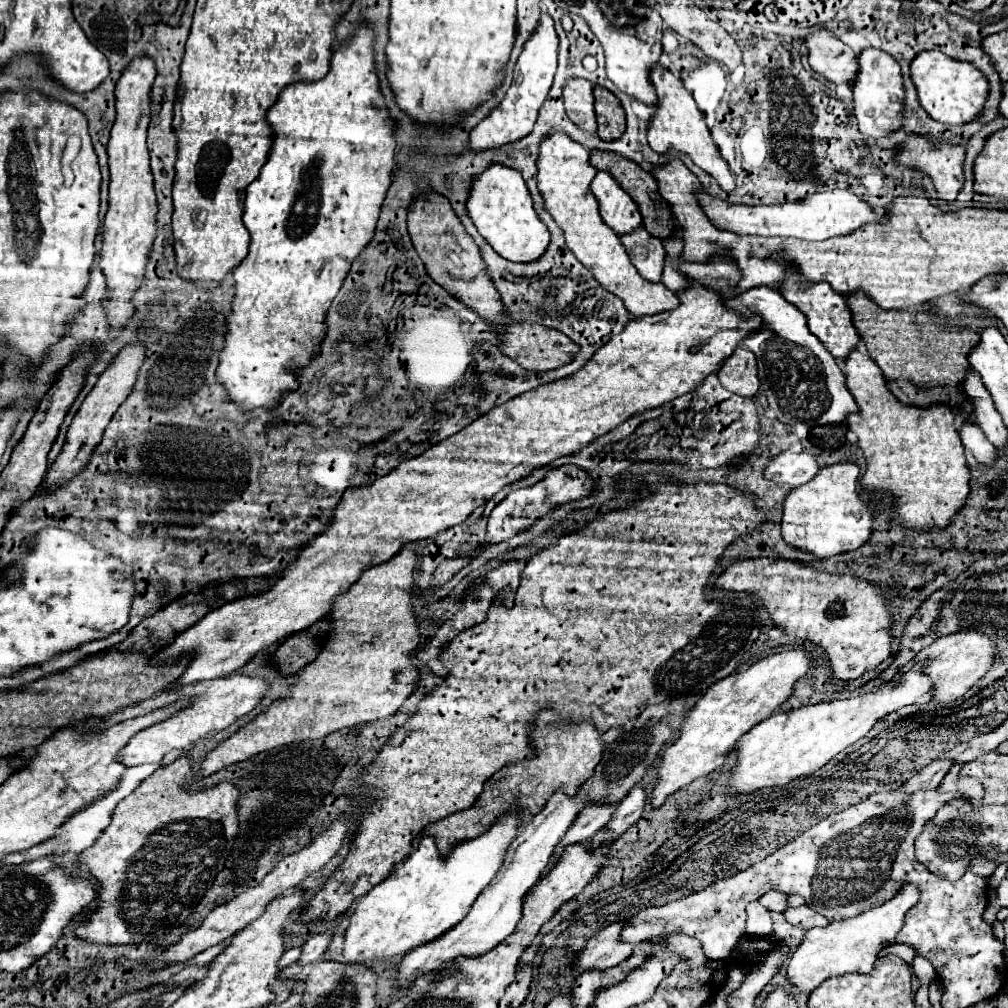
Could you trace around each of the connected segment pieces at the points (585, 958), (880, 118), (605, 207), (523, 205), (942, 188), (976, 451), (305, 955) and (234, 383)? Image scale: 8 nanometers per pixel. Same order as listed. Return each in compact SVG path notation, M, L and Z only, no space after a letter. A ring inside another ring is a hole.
M623 921L611 923L609 927L601 929L593 939L587 941L587 947L577 953L577 967L575 975L589 971L589 969L607 969L615 967L633 953L629 943L621 941L621 925Z
M873 47L863 49L859 55L859 73L853 83L853 103L855 103L855 117L859 121L859 131L867 137L881 139L901 129L903 101L905 101L905 87L901 67L897 65L897 61L881 49Z
M599 171L591 183L591 191L599 201L601 219L617 235L633 233L641 227L641 213L637 213L635 201L621 189L621 185L617 185L609 173Z
M491 165L489 169L485 169L485 173L481 173L473 183L467 211L487 243L501 257L513 263L537 261L537 257L541 257L549 247L551 233L535 213L529 189L521 173L517 173L515 169L507 169L505 165Z
M909 135L907 145L901 147L895 157L903 167L915 167L927 173L935 183L939 199L955 201L965 181L965 175L963 175L965 149L963 147L949 145L949 143L931 145L929 137Z
M967 421L961 427L961 441L965 445L965 449L969 449L969 453L973 455L973 459L983 465L983 467L993 467L997 461L997 449L987 441L985 433L973 423Z
M331 931L311 937L311 939L303 945L303 951L301 951L301 957L297 959L297 963L299 963L299 965L307 965L307 963L313 963L313 961L319 961L319 959L323 957L329 941L331 941Z
M361 27L355 37L349 41L349 45L341 47L341 51L335 51L331 57L331 69L329 73L321 79L321 81L313 81L313 83L295 83L283 89L283 93L279 95L279 101L269 109L267 119L275 131L275 141L269 153L267 163L263 165L259 177L247 187L247 199L245 199L245 215L243 215L243 223L251 233L251 245L249 245L249 255L241 261L239 267L233 269L231 279L235 283L235 297L231 303L231 315L227 317L227 335L225 335L225 347L219 355L219 367L217 367L217 381L223 385L223 389L227 391L229 401L233 401L241 413L249 413L257 407L263 409L275 409L281 403L281 397L285 393L291 393L293 389L297 389L299 385L299 377L297 371L303 369L311 357L319 355L319 345L325 337L325 317L327 311L335 299L335 295L339 293L343 279L347 277L351 263L359 257L359 253L367 247L367 243L373 239L375 233L375 225L379 219L379 211L383 205L383 199L387 195L387 189L391 185L391 171L393 171L393 151L395 151L395 127L391 117L387 115L387 107L385 107L385 99L379 91L379 79L375 73L375 63L373 63L373 29L369 27Z

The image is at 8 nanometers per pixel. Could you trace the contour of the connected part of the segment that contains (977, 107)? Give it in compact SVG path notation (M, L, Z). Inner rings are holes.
M923 51L911 63L911 79L917 87L923 109L939 123L963 125L975 121L983 113L989 95L989 81L967 61L951 59L941 51Z

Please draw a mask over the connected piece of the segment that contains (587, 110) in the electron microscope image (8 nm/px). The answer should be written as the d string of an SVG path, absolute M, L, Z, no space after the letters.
M573 79L563 89L567 117L585 133L597 135L597 121L593 109L593 85L587 79Z

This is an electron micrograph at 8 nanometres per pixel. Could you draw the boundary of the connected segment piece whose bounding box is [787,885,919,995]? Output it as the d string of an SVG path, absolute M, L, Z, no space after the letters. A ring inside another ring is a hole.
M903 885L903 889L887 903L873 907L853 919L833 921L823 929L809 929L801 945L793 951L787 963L787 979L799 993L813 993L825 979L845 973L869 973L873 969L877 953L883 949L883 941L895 939L905 923L905 913L919 901L915 885Z

